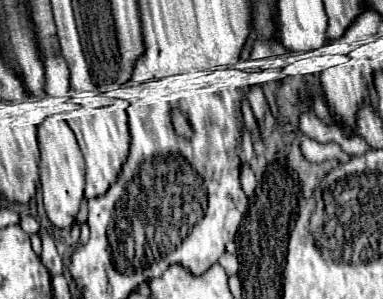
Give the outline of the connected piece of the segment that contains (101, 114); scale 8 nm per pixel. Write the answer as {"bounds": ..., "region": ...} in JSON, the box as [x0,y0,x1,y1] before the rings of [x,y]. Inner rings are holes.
{"bounds":[60,104,130,222],"region":[[[112,104],[104,108],[78,108],[74,112],[60,114],[76,134],[76,140],[80,144],[80,150],[86,160],[86,190],[80,210],[76,216],[76,222],[87,222],[88,200],[96,196],[104,196],[110,184],[118,178],[118,172],[122,170],[122,164],[128,156],[130,146],[130,132],[128,132],[128,116],[126,116],[126,104]]]}

